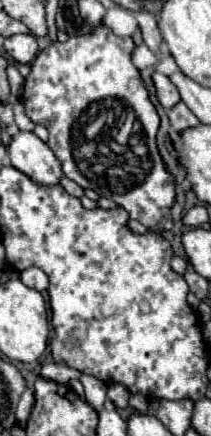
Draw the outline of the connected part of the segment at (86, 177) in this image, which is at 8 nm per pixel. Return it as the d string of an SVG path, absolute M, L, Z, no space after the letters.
M98 27L90 35L70 37L66 43L54 41L42 49L30 65L30 75L24 81L22 105L24 113L48 129L48 147L60 159L68 179L84 189L94 189L100 197L124 207L130 219L140 221L148 229L154 227L174 203L174 177L166 171L156 149L156 131L160 119L150 103L148 89L140 79L130 55L134 49L132 37L118 37L108 27Z

